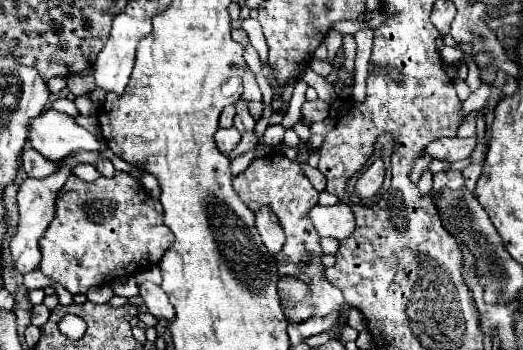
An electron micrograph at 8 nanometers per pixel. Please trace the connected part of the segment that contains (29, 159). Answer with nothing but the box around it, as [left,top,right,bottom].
[21,149,59,179]

